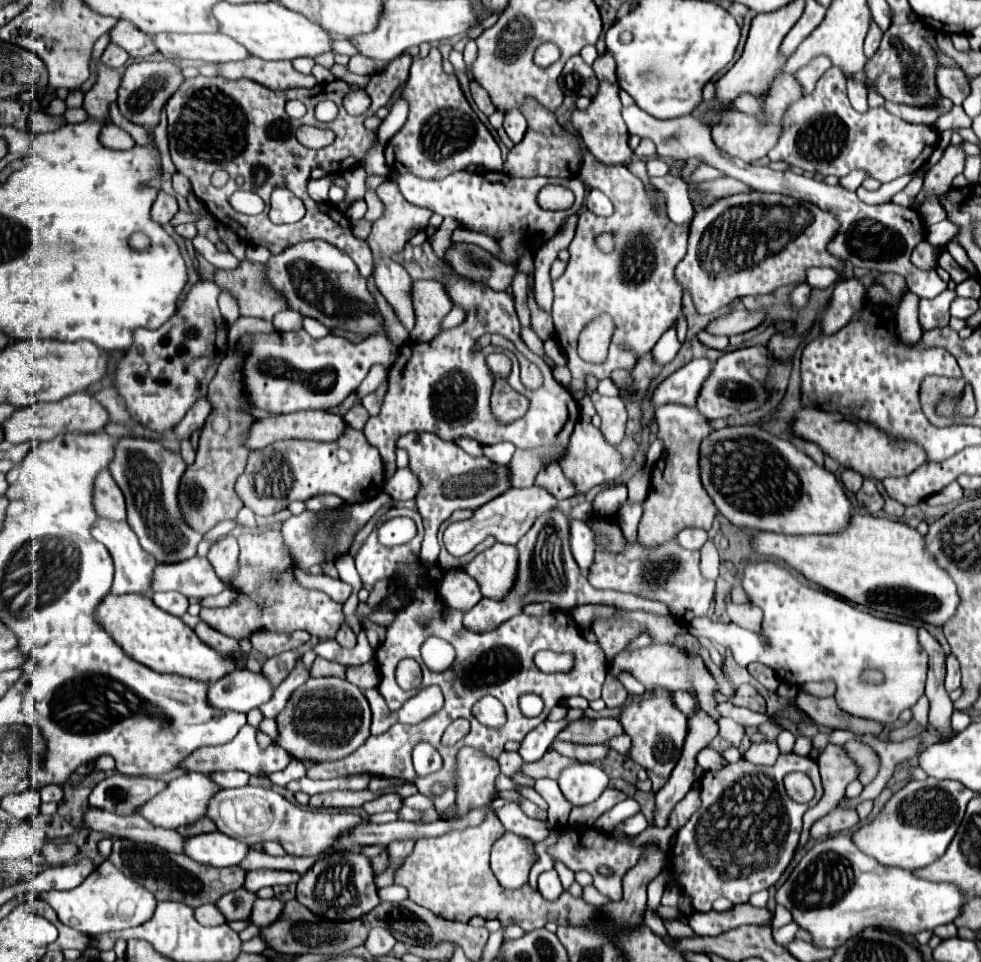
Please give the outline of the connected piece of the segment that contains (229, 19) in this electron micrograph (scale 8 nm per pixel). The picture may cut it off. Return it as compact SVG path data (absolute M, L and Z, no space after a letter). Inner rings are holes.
M220 1L214 7L214 17L220 23L220 33L236 39L254 57L262 57L268 61L274 61L274 59L292 61L296 57L316 59L322 53L332 53L334 39L326 33L326 29L322 29L320 25L314 25L308 17L304 17L292 9L286 9L278 1L242 3L242 5L232 5L232 3Z

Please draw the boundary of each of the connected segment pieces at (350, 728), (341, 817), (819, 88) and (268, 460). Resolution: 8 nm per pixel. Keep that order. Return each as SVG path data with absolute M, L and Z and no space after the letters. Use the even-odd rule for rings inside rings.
M310 677L292 693L276 723L280 731L278 745L294 759L338 761L354 753L370 737L370 707L356 685L338 677Z
M226 789L220 791L208 805L208 817L218 825L218 831L246 843L278 841L288 855L312 857L332 849L340 835L352 831L354 827L366 823L360 815L352 813L332 813L332 811L304 811L302 807L290 803L280 793L270 789Z
M830 67L816 83L814 93L794 101L784 113L778 145L768 153L768 159L786 161L816 175L846 177L846 173L862 169L868 177L888 183L922 169L936 147L938 131L932 125L908 123L888 113L886 107L870 107L866 113L854 111L846 97L844 73ZM876 141L884 141L886 147L878 149Z
M346 429L334 443L318 441L276 441L264 449L250 453L246 471L236 483L236 493L244 505L256 515L272 515L286 509L292 501L308 501L316 495L338 495L344 503L364 503L374 499L384 486L384 466L376 447L372 447L362 431Z

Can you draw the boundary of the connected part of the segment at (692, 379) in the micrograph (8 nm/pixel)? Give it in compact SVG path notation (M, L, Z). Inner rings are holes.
M672 373L654 391L654 405L658 407L664 403L678 403L696 407L698 389L702 387L702 381L706 381L706 377L710 377L710 373Z

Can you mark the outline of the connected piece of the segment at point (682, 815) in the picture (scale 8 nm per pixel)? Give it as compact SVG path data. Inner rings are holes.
M696 783L694 789L690 789L690 793L687 793L684 799L675 806L674 811L670 813L668 825L674 829L680 829L698 807L700 807L700 791L698 791L698 783Z

